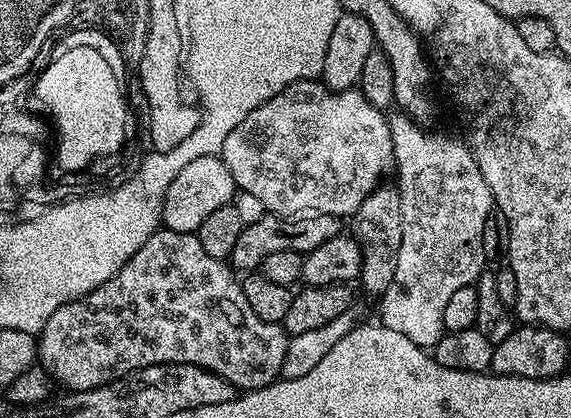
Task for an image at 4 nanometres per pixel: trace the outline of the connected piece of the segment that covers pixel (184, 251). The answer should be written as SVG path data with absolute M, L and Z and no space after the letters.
M159 229L147 237L143 249L127 260L123 269L103 281L103 285L51 313L39 333L37 354L50 380L54 384L62 383L66 392L102 387L142 367L160 363L199 365L246 392L277 382L289 340L282 324L259 321L259 317L255 317L251 305L247 305L247 297L243 297L241 279L234 268L205 252L194 232Z

